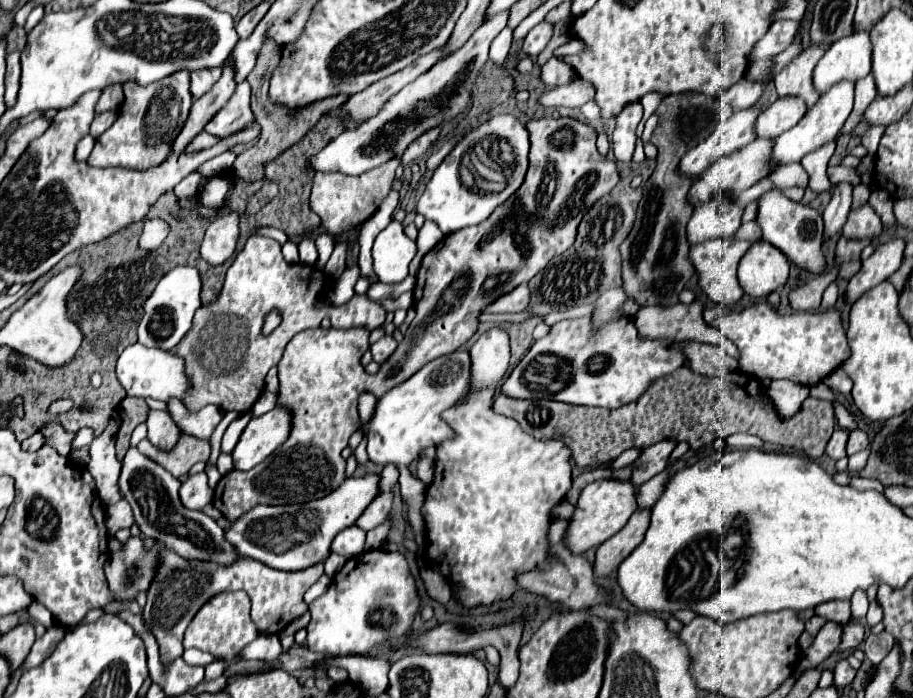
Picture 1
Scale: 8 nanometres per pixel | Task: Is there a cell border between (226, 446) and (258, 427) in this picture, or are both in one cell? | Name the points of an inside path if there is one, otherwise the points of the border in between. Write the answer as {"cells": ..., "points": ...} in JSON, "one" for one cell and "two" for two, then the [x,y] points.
{"cells":"two","points":[[232,454],[243,430],[247,427],[252,417]]}

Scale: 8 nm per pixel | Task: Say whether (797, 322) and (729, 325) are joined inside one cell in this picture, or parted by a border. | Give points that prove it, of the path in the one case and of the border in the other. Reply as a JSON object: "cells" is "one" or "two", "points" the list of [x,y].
{"cells":"one","points":[[765,324]]}

